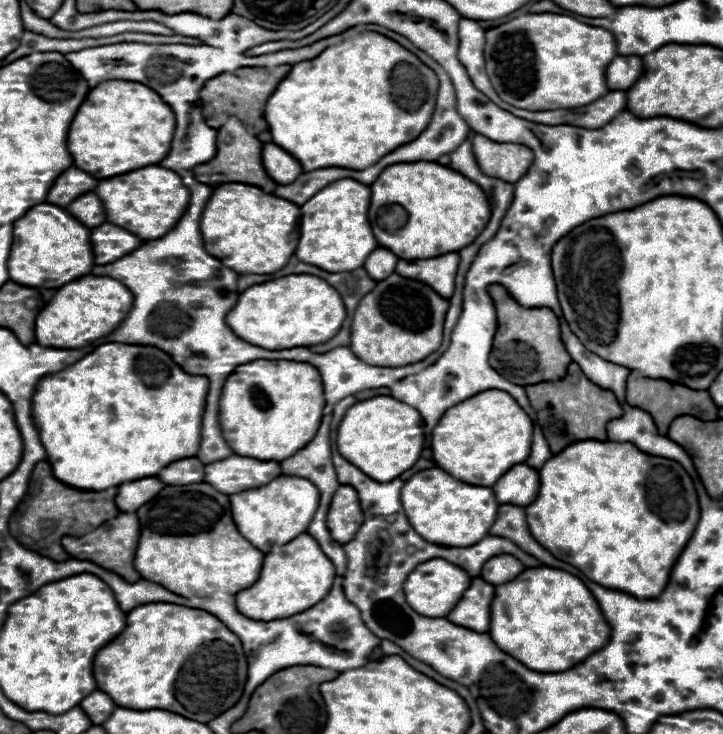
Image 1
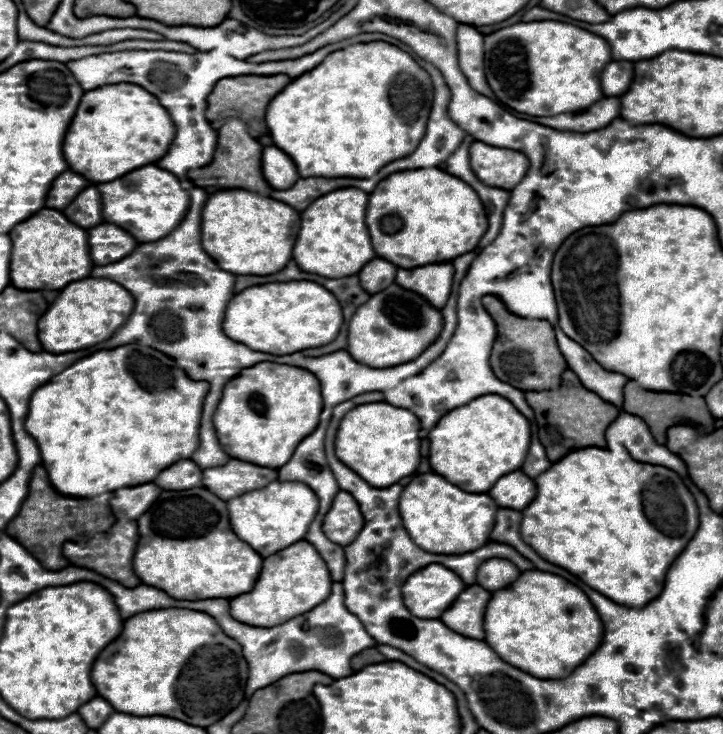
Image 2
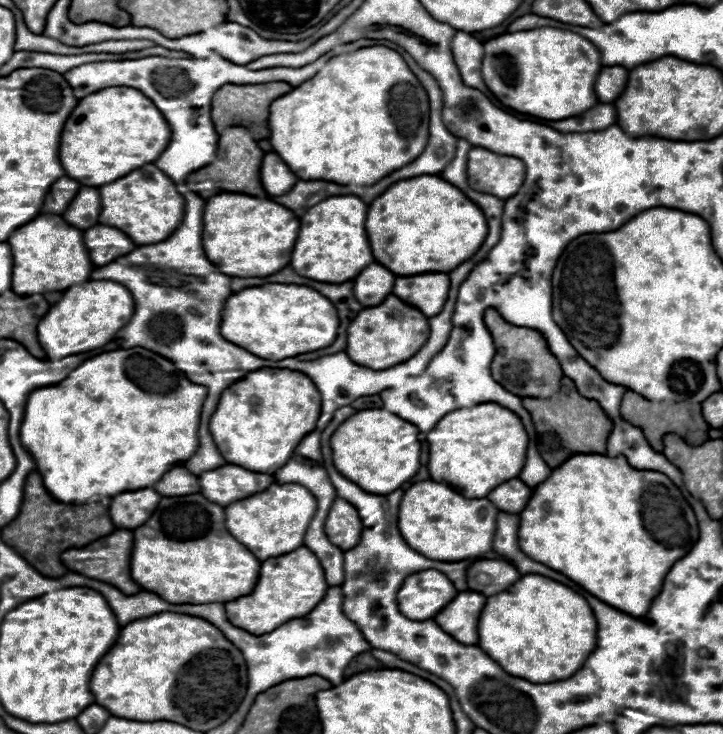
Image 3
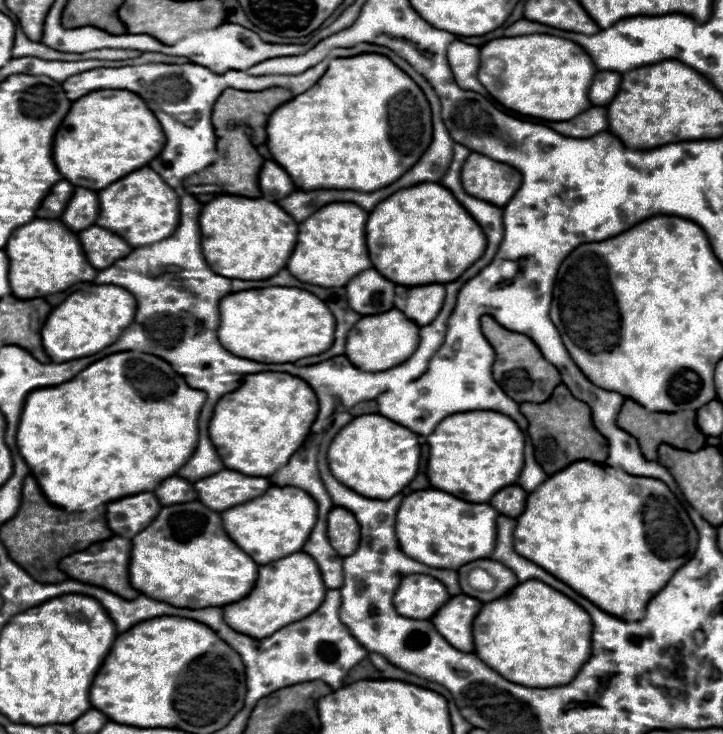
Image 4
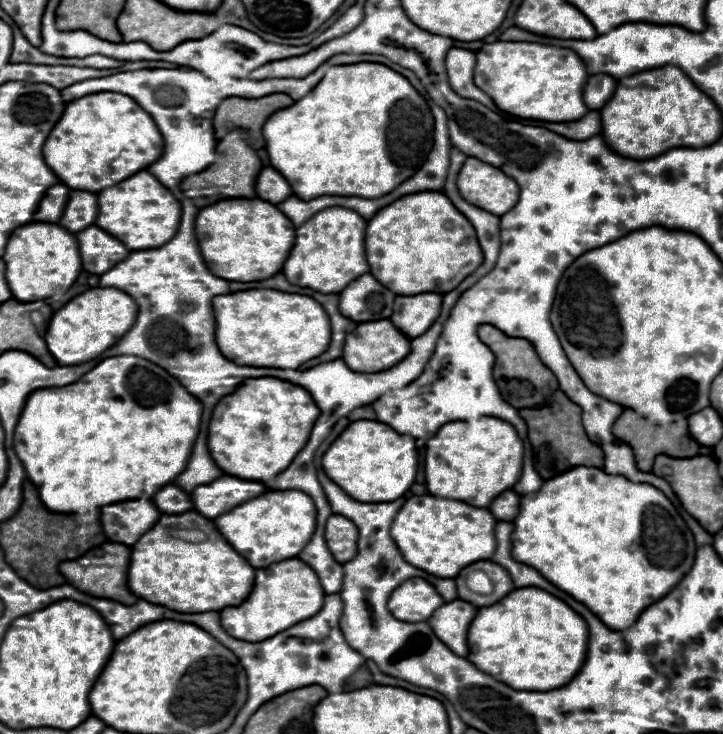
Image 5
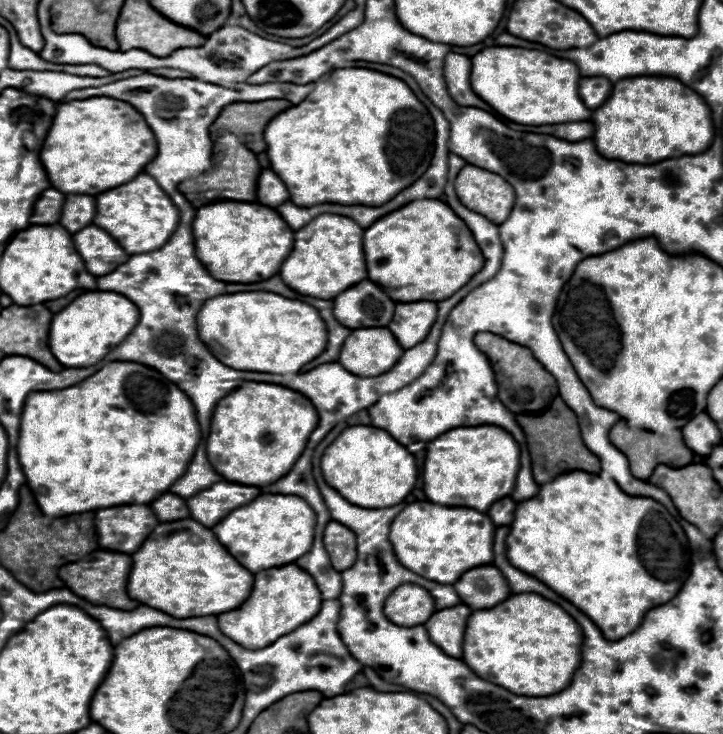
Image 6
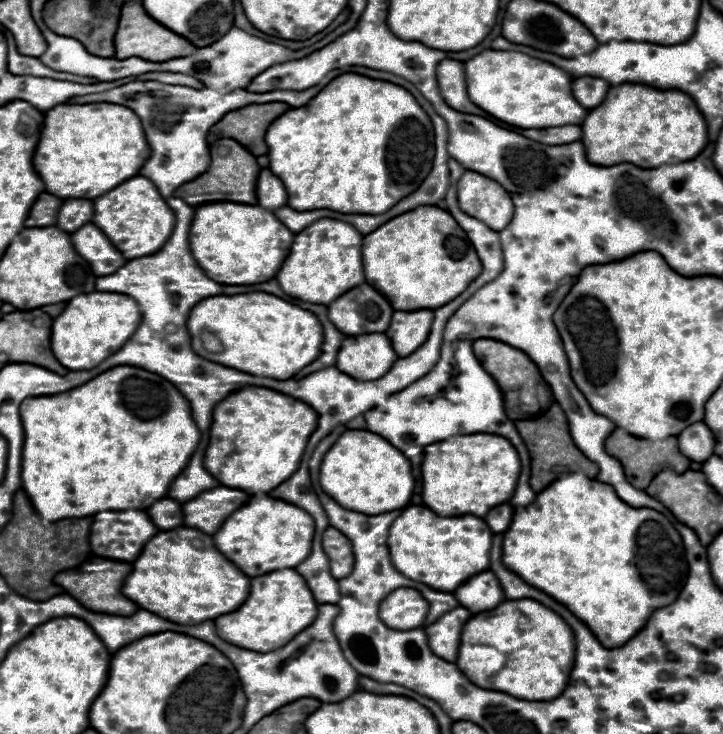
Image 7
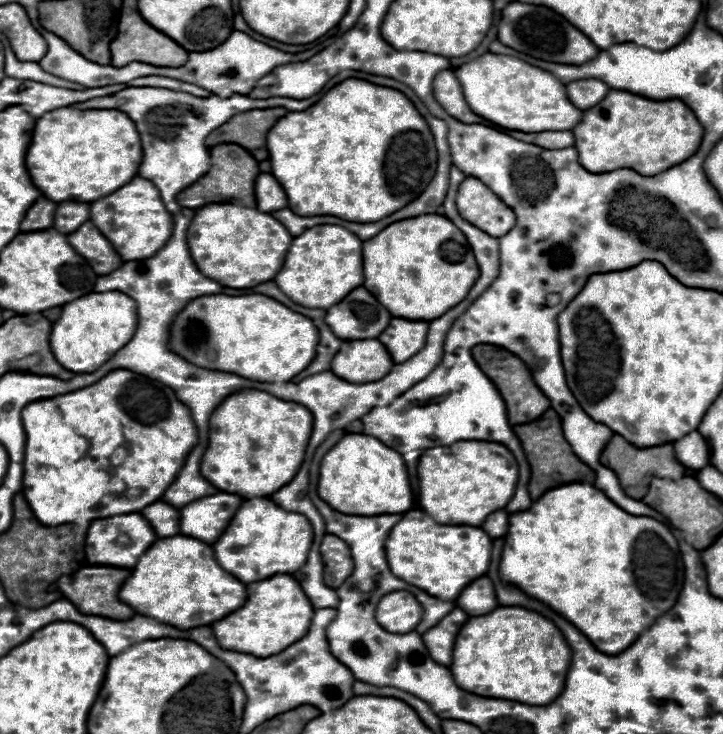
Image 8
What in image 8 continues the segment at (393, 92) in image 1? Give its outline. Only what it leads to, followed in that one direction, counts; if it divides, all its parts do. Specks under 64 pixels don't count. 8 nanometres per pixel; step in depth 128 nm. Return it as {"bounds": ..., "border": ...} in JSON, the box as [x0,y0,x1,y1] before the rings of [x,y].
{"bounds":[266,78,438,222],"border":[[[348,78],[330,88],[314,106],[280,118],[266,136],[272,176],[286,192],[288,208],[298,216],[332,214],[352,222],[376,222],[404,208],[424,192],[436,172],[438,152],[428,122],[398,90]]]}

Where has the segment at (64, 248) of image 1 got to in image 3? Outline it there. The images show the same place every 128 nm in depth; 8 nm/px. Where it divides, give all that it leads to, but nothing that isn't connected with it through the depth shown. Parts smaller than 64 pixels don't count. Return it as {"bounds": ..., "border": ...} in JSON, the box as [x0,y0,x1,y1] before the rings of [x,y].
{"bounds":[8,214,94,296],"border":[[[40,214],[22,226],[18,226],[8,238],[14,266],[12,266],[12,290],[22,296],[66,290],[72,284],[90,280],[94,268],[82,240],[82,230],[70,226],[58,214]]]}

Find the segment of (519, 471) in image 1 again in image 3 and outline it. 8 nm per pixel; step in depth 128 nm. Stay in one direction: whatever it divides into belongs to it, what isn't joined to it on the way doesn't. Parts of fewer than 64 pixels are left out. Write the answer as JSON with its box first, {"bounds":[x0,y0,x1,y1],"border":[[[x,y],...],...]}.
{"bounds":[488,478,532,514],"border":[[[520,478],[516,480],[508,480],[504,484],[500,484],[498,488],[494,488],[488,494],[488,500],[492,504],[496,504],[498,510],[502,512],[516,512],[520,514],[524,510],[524,506],[528,504],[528,498],[532,496],[532,488],[526,486]]]}

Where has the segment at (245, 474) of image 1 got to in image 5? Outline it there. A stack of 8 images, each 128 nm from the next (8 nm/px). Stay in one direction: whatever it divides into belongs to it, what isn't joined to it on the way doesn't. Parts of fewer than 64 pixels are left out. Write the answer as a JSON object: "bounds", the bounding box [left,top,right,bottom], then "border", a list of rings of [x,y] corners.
{"bounds":[190,474,266,520],"border":[[[224,474],[210,484],[196,486],[190,496],[192,496],[194,508],[202,516],[214,520],[216,516],[252,500],[264,492],[266,492],[266,486],[262,482],[242,480],[242,478]]]}

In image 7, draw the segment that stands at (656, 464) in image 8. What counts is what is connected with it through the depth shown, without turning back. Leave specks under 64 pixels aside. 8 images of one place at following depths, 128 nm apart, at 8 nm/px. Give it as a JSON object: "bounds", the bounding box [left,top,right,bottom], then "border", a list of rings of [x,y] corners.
{"bounds":[606,428,690,490],"border":[[[616,428],[616,430],[606,438],[606,450],[608,450],[608,454],[616,456],[616,458],[622,462],[628,482],[630,482],[632,486],[636,486],[636,488],[642,488],[642,490],[650,484],[650,480],[652,480],[658,472],[670,468],[672,464],[676,466],[676,472],[686,472],[688,466],[690,466],[690,460],[684,458],[684,456],[678,452],[678,442],[676,442],[674,436],[662,440],[662,442],[648,442],[648,440],[640,440],[640,438],[636,438],[636,436],[626,434],[622,428]]]}

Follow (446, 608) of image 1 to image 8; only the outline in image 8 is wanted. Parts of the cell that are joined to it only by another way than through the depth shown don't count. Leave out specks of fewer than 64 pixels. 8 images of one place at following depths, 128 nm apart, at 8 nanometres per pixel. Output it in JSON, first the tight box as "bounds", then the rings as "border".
{"bounds":[376,590,424,634],"border":[[[406,590],[386,594],[376,608],[378,624],[384,630],[396,632],[396,634],[412,632],[422,620],[422,614],[424,610],[420,602]]]}

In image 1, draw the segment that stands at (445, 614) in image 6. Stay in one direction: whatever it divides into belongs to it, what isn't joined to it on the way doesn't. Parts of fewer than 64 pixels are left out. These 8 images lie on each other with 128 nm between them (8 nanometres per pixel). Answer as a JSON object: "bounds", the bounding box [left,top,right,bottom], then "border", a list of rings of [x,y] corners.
{"bounds":[446,576,494,632],"border":[[[480,576],[472,578],[472,588],[464,592],[464,600],[460,600],[458,608],[454,608],[446,618],[474,632],[488,632],[492,598],[494,598],[494,586],[484,582]]]}

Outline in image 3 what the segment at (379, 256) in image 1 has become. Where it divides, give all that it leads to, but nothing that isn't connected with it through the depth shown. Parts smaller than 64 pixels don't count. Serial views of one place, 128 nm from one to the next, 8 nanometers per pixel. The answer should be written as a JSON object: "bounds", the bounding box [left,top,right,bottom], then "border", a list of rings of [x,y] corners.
{"bounds":[354,264,394,306],"border":[[[368,264],[368,268],[364,268],[364,272],[360,272],[360,276],[356,276],[354,280],[354,288],[356,288],[356,296],[360,300],[360,304],[364,306],[376,306],[384,300],[386,294],[392,292],[394,286],[394,274],[384,268],[382,264]]]}

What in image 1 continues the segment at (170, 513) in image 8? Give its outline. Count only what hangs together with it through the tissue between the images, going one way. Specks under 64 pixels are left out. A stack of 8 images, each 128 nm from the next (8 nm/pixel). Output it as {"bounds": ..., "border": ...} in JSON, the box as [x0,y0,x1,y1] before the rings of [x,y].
{"bounds":[158,458,204,484],"border":[[[198,458],[176,460],[158,472],[164,484],[192,484],[204,480],[204,464]]]}

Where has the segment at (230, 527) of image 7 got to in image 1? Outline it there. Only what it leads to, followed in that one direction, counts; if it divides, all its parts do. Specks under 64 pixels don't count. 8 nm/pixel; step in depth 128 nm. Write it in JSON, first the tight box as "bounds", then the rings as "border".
{"bounds":[230,476,320,554],"border":[[[278,476],[276,480],[260,488],[232,494],[230,508],[238,532],[266,554],[272,546],[288,544],[290,540],[306,532],[308,522],[316,514],[318,500],[320,500],[320,492],[310,480],[296,476]]]}

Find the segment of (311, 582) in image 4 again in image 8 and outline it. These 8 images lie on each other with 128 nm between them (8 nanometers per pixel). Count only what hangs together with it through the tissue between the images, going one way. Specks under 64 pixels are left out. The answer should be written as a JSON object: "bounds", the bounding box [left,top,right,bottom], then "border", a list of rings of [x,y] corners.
{"bounds":[210,574,314,658],"border":[[[274,574],[266,580],[248,584],[246,590],[248,598],[242,608],[210,625],[212,632],[216,632],[216,640],[220,640],[224,648],[264,658],[282,652],[308,632],[310,620],[314,616],[314,606],[310,604],[308,596],[294,580],[294,576]]]}

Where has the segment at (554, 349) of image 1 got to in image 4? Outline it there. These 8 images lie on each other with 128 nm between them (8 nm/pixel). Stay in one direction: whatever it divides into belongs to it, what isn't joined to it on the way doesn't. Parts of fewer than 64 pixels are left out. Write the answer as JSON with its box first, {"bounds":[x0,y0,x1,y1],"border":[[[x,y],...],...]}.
{"bounds":[482,316,562,404],"border":[[[482,316],[482,332],[486,336],[486,340],[494,346],[496,350],[496,360],[492,366],[494,372],[494,380],[500,384],[500,388],[518,404],[522,402],[544,402],[552,396],[552,390],[562,382],[560,380],[560,372],[554,364],[550,364],[540,348],[534,344],[532,338],[528,338],[526,334],[518,334],[512,330],[506,330],[504,326],[500,326],[492,316]]]}

